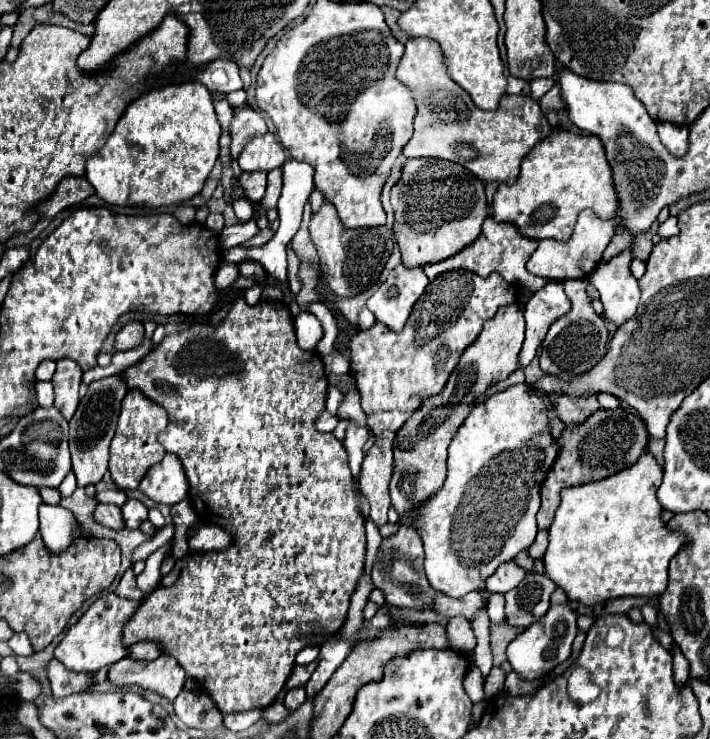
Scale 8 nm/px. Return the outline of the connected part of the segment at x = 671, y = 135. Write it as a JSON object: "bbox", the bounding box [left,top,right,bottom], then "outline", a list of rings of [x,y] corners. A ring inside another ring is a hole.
{"bbox":[658,123,688,155],"outline":[[[658,123],[658,133],[662,145],[672,153],[672,155],[686,155],[688,151],[688,135],[680,135],[680,127],[670,125],[670,123]]]}

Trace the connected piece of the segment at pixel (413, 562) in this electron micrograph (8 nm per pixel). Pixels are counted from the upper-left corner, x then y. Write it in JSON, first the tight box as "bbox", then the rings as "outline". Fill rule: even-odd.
{"bbox":[372,529,438,609],"outline":[[[400,529],[396,535],[382,541],[380,553],[374,561],[372,583],[376,589],[380,589],[384,593],[384,599],[388,605],[410,607],[410,609],[428,609],[434,605],[438,591],[430,587],[430,583],[424,575],[422,561],[424,561],[422,539],[412,529]]]}

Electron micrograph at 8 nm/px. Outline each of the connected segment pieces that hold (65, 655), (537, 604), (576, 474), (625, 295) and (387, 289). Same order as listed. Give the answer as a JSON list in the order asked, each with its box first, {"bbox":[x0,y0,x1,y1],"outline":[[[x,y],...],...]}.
[{"bbox":[56,593,140,673],"outline":[[[106,593],[98,597],[90,609],[78,619],[76,625],[68,629],[64,639],[56,647],[56,659],[70,671],[78,673],[94,673],[102,667],[108,667],[120,661],[128,649],[122,645],[122,625],[130,617],[130,613],[138,607],[140,601],[122,601],[116,593]]]},{"bbox":[506,573,554,627],"outline":[[[528,573],[518,587],[506,593],[508,623],[516,627],[528,627],[532,621],[546,615],[554,589],[554,581],[550,581],[546,575]]]},{"bbox":[536,407,648,531],"outline":[[[624,407],[598,409],[586,421],[578,425],[568,425],[558,437],[556,461],[548,471],[546,481],[540,487],[540,509],[536,515],[538,531],[548,529],[554,517],[554,509],[558,507],[560,489],[582,485],[588,481],[600,481],[610,475],[616,475],[618,471],[634,465],[642,455],[642,451],[646,451],[646,447],[648,447],[646,423]]]},{"bbox":[588,249,640,327],"outline":[[[628,249],[600,265],[588,277],[588,281],[600,291],[604,317],[618,327],[636,313],[640,299],[638,281],[630,275],[630,259],[632,255]]]},{"bbox":[366,265,428,331],"outline":[[[398,265],[380,289],[368,299],[366,307],[374,313],[376,321],[392,331],[402,331],[414,303],[420,299],[428,285],[422,269],[408,269]]]}]

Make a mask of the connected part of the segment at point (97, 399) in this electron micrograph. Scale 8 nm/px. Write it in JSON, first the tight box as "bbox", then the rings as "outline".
{"bbox":[70,375,128,487],"outline":[[[112,375],[100,381],[90,383],[88,393],[80,401],[72,421],[70,421],[70,453],[72,453],[72,471],[76,473],[78,487],[86,487],[92,481],[100,481],[104,471],[108,469],[108,447],[116,431],[116,421],[120,413],[120,403],[126,395],[128,387],[124,377]]]}

